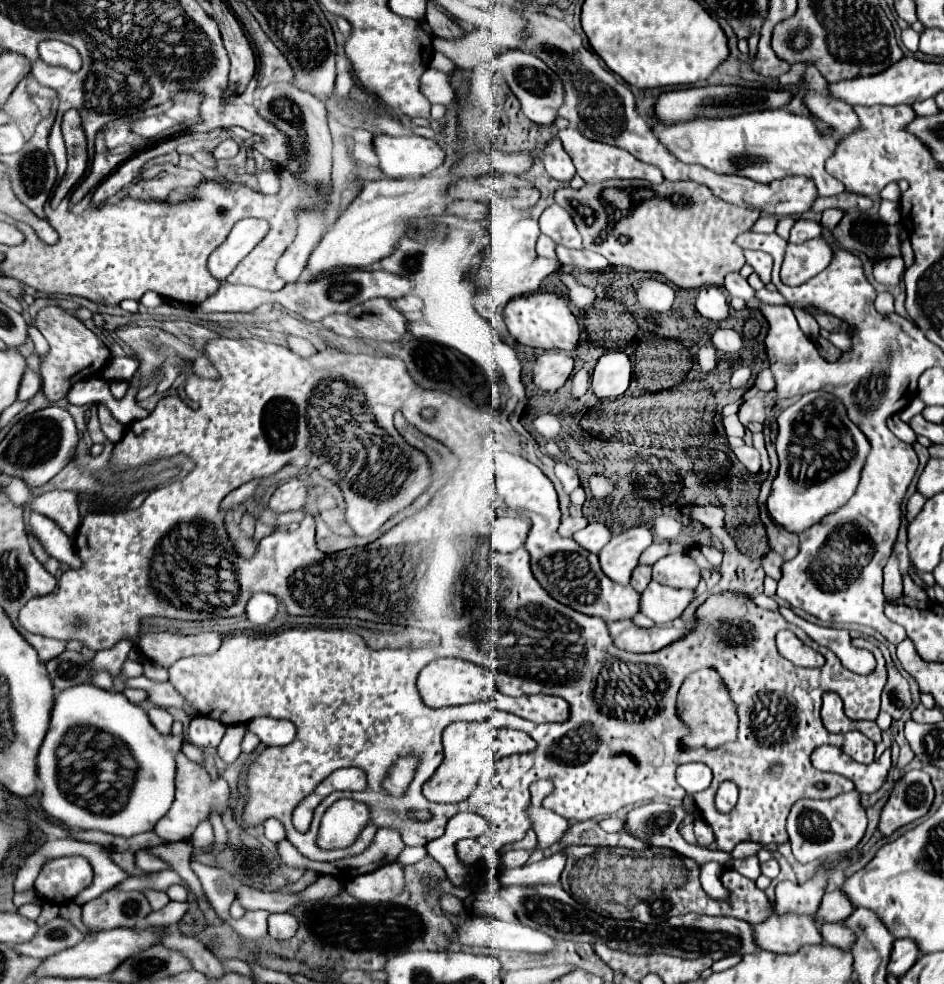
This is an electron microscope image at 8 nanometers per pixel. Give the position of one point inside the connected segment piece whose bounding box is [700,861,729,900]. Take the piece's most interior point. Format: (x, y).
(710, 877)

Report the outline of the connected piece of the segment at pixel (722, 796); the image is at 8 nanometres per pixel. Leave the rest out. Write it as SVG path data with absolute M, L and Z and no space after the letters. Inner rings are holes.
M722 782L718 788L718 796L716 796L716 808L720 812L730 812L730 808L734 808L734 804L736 804L736 798L738 798L736 784Z

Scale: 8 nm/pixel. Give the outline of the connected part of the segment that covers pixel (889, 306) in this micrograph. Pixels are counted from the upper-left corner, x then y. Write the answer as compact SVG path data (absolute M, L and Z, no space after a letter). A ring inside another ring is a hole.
M886 290L886 292L880 292L878 294L878 298L876 298L876 308L880 310L880 312L892 312L894 310L894 296Z

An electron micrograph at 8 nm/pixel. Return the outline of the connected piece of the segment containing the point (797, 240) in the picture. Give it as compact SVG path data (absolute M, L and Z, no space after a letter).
M798 218L792 232L790 232L790 242L792 244L802 244L806 240L822 236L822 226L810 218Z

